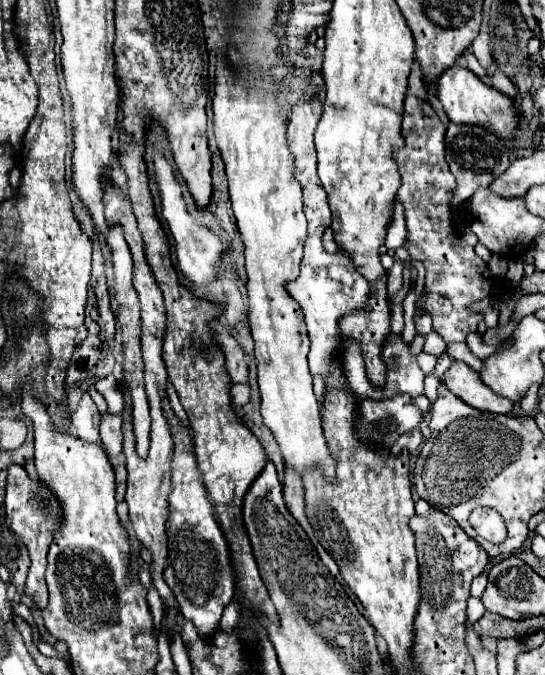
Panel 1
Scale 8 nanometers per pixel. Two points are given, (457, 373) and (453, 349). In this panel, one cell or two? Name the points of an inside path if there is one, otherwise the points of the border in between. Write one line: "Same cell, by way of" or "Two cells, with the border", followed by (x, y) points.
Two cells, with the border (452, 360), (461, 360), (462, 362), (465, 362), (466, 364), (468, 364), (468, 366), (470, 366), (470, 368), (473, 368), (480, 375)

